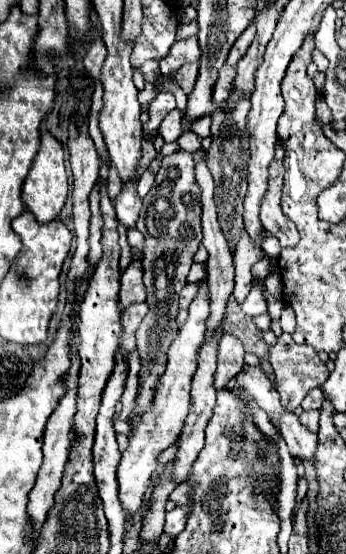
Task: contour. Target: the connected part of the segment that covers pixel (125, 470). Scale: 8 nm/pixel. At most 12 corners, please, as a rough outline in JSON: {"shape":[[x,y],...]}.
{"shape":[[208,288],[168,350],[154,406],[134,426],[118,466],[120,500],[134,514],[190,412]]}

